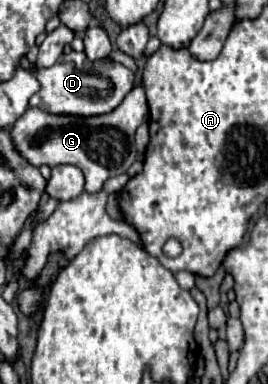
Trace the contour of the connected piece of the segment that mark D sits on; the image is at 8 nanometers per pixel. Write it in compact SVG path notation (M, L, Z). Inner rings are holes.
M76 51L62 53L52 67L38 69L34 71L34 75L36 79L40 79L40 91L30 99L30 105L54 115L92 117L110 113L122 103L126 93L134 87L134 73L126 69L122 63L116 63L112 59L90 61L84 53ZM106 79L112 83L112 87L106 87Z

